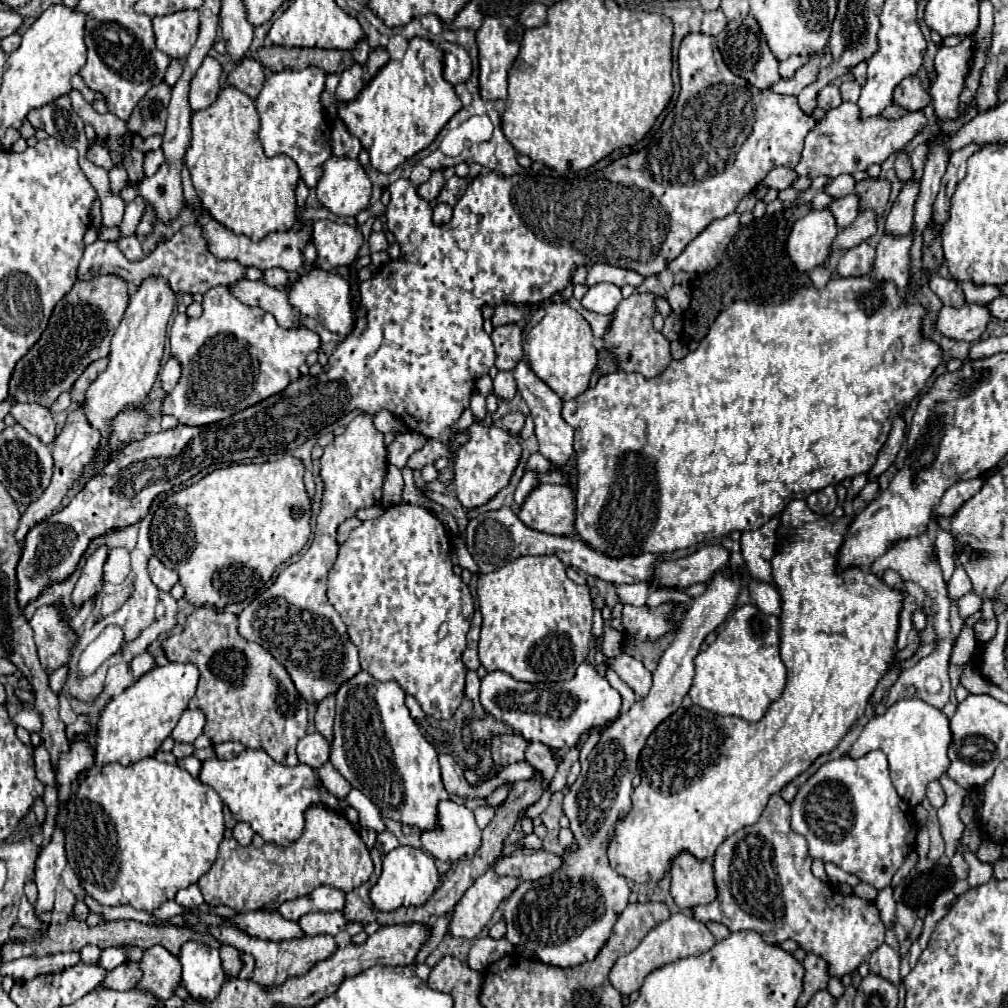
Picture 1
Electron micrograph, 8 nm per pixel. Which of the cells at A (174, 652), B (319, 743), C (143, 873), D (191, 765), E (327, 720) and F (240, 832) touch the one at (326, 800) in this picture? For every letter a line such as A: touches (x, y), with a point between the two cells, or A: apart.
A: touches (272, 757)
B: touches (308, 766)
C: touches (213, 789)
D: touches (200, 770)
E: apart
F: touches (249, 825)

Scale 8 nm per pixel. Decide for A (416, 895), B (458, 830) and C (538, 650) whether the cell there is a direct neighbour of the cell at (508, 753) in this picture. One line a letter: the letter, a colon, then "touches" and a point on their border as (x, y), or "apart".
A: apart
B: apart
C: apart

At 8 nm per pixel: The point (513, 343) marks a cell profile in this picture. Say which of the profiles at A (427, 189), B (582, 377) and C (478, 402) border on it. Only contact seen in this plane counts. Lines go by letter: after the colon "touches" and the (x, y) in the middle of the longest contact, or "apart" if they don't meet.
A: apart
B: touches (521, 344)
C: apart

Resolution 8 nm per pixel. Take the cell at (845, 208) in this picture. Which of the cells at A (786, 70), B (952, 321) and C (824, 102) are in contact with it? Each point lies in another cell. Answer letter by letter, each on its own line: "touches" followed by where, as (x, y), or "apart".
A: apart
B: apart
C: apart

